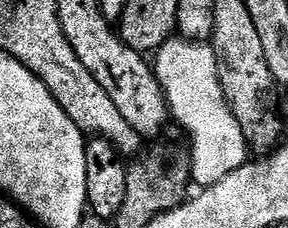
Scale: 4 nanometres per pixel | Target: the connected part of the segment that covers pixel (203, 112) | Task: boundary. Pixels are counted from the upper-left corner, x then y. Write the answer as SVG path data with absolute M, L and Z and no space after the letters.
M171 38L166 45L158 49L152 60L152 67L158 75L158 81L162 87L162 93L166 95L166 106L170 110L170 115L184 131L190 135L190 140L194 143L195 157L198 156L242 156L248 152L248 145L244 138L244 130L240 122L232 114L228 102L222 93L220 78L218 77L218 67L214 50L210 44L192 44L189 40L181 38Z

